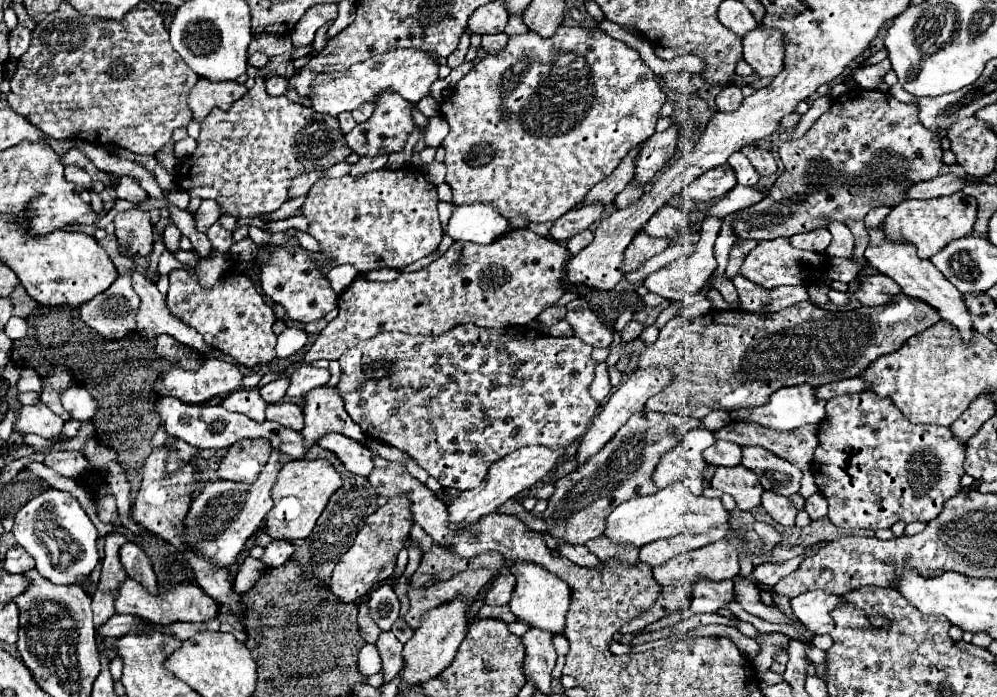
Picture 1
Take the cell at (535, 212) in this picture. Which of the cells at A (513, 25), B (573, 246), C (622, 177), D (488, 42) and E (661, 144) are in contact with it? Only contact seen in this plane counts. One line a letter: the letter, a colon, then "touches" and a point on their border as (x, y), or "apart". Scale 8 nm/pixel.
A: touches (519, 34)
B: apart
C: touches (606, 176)
D: touches (500, 50)
E: touches (646, 138)

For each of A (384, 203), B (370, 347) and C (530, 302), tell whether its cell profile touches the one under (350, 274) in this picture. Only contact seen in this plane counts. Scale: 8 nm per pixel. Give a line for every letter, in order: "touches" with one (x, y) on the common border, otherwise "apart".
A: touches (351, 265)
B: apart
C: touches (347, 287)

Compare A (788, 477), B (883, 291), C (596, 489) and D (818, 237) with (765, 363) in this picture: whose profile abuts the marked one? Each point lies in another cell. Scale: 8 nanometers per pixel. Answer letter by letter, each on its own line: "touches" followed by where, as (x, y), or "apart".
A: apart
B: touches (877, 305)
C: touches (672, 413)
D: apart

